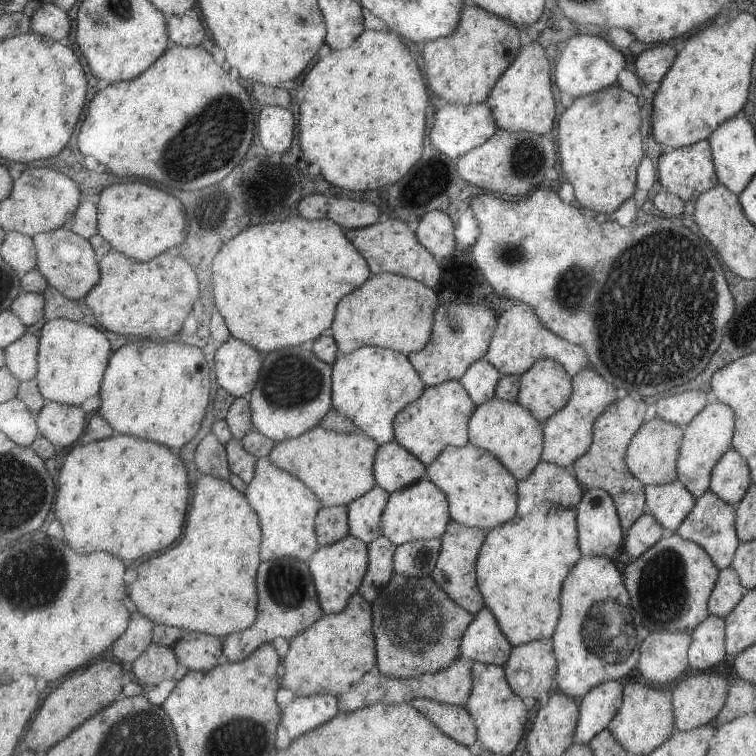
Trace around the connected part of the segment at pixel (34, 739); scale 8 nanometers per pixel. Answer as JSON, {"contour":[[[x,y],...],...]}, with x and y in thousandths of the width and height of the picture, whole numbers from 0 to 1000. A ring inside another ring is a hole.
{"contour":[[[134,873],[115,882],[111,888],[99,889],[81,903],[56,931],[33,974],[33,984],[46,995],[63,995],[77,981],[89,976],[98,966],[110,960],[119,950],[156,927],[164,915],[163,896],[168,892],[160,876]]]}

